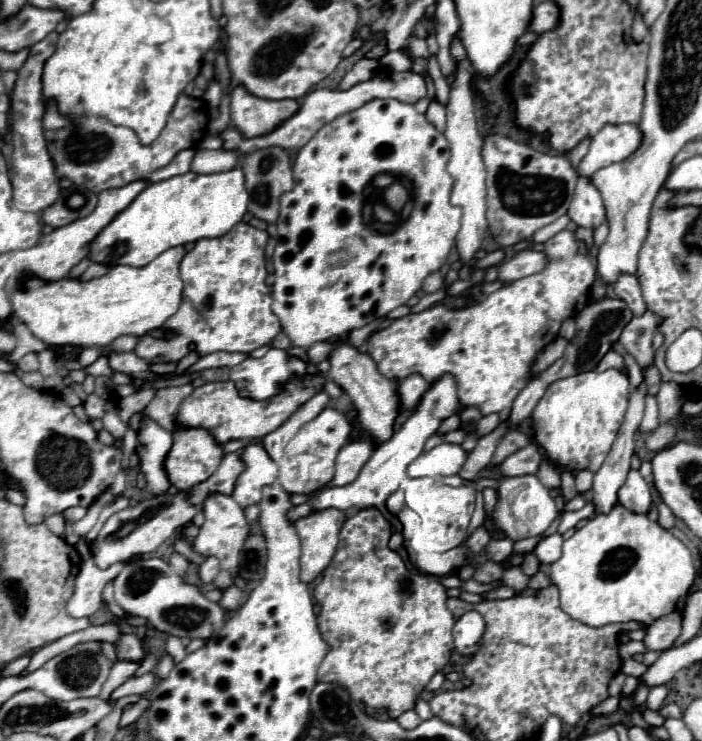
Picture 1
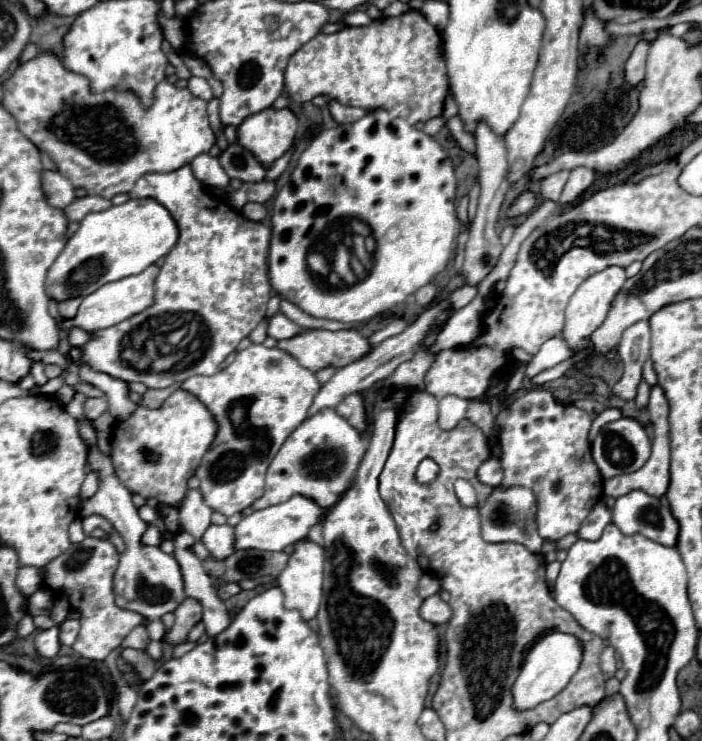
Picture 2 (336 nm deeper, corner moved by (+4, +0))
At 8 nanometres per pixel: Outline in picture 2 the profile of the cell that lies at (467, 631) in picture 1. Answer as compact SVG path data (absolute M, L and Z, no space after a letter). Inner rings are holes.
M439 594L425 598L421 608L419 608L419 612L421 612L421 618L431 622L431 624L447 624L451 620L451 616L453 616L449 604L443 602L439 598Z

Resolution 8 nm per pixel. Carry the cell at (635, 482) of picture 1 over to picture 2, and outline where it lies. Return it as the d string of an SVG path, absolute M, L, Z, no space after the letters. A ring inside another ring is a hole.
M641 490L617 498L611 510L611 522L625 534L643 534L671 548L677 544L679 522L671 514L671 508Z

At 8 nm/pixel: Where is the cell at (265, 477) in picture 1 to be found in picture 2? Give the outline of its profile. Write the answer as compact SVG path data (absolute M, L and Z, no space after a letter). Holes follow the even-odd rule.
M251 344L237 352L235 360L215 376L191 376L181 388L197 396L217 422L217 436L209 452L201 458L195 476L199 478L199 490L205 504L229 518L263 496L265 472L271 460L287 436L307 418L307 410L321 384L313 372L303 368L287 352ZM237 402L245 402L247 428L235 428L229 420L229 410Z

